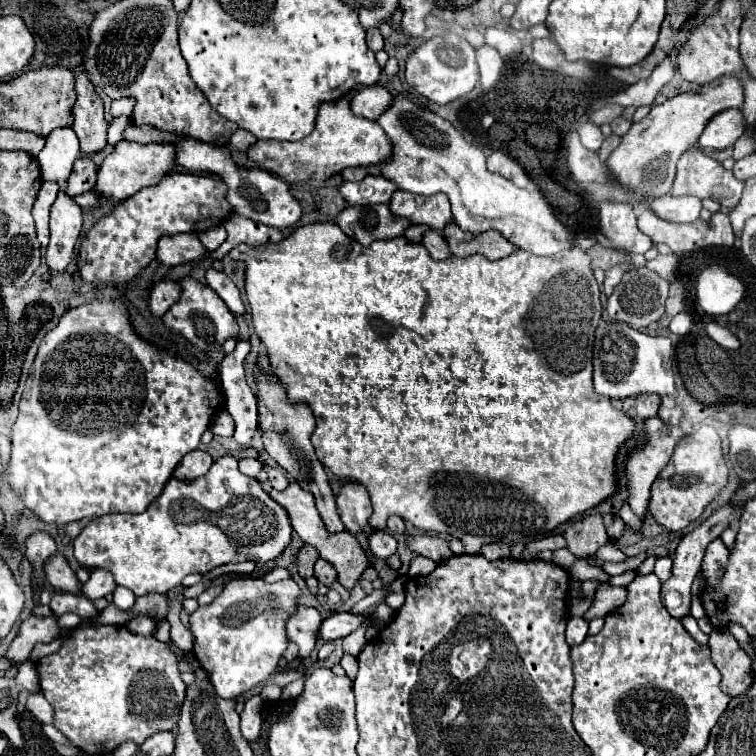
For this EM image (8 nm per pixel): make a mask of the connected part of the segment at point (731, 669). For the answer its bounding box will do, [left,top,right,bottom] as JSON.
[709,629,753,697]

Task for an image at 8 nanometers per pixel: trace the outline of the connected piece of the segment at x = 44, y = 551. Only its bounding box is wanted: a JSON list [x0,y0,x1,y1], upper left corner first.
[25,531,57,585]

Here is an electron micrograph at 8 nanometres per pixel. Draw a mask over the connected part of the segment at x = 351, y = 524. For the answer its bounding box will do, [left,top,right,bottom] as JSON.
[335,481,371,533]

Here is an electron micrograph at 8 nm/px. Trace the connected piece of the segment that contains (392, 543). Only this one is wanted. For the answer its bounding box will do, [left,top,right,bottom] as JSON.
[367,531,397,559]

